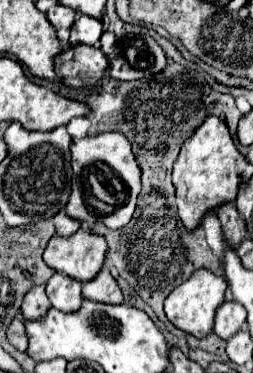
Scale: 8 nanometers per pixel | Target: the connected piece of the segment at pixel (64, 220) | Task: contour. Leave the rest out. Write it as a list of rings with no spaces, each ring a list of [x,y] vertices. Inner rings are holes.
[[[61,210],[59,216],[53,218],[53,224],[55,224],[59,236],[71,236],[71,234],[75,234],[75,232],[79,230],[79,226],[81,226],[81,222],[75,222],[75,220],[67,218],[67,216],[65,216],[65,210]]]

